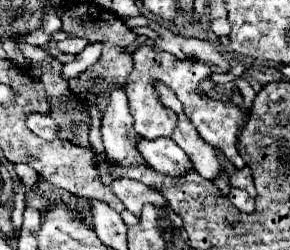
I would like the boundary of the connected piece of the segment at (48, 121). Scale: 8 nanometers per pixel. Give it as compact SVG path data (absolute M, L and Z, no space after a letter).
M30 113L26 117L26 127L36 133L38 137L46 141L54 141L58 137L58 125L50 115L40 115L40 113Z

